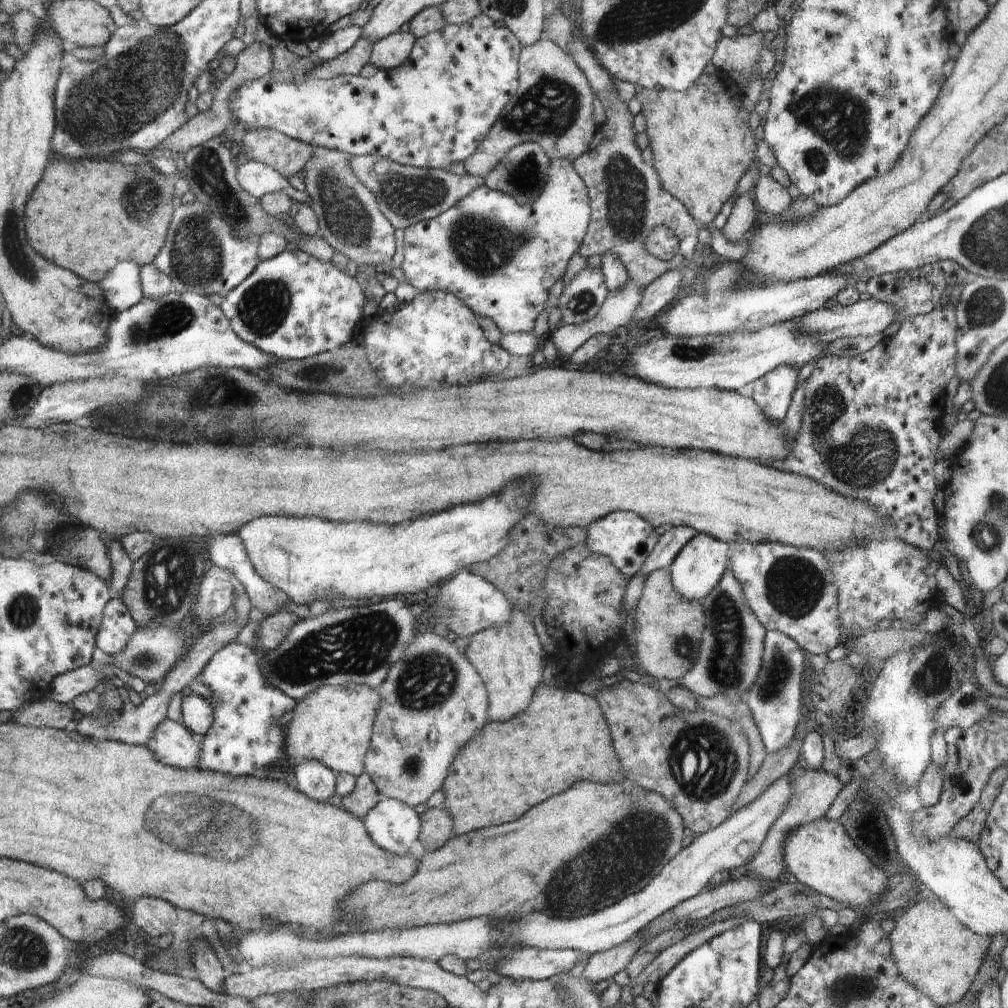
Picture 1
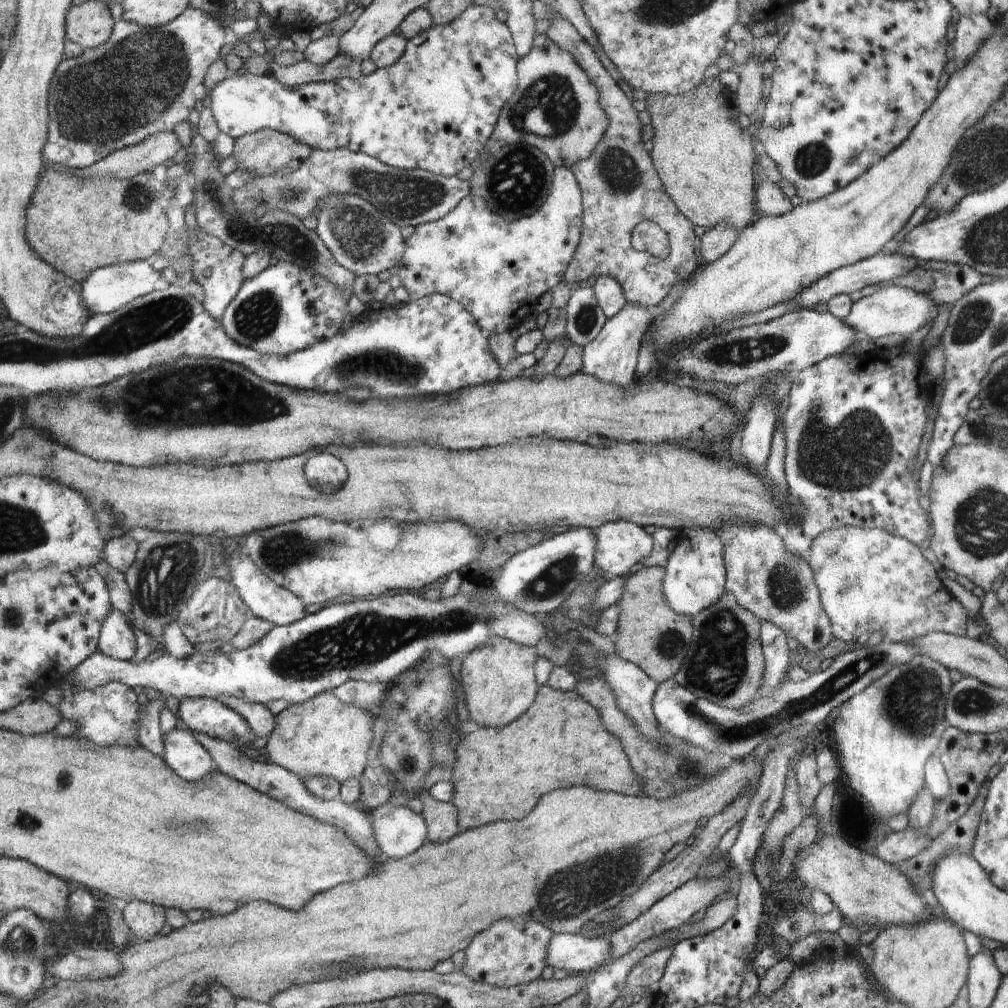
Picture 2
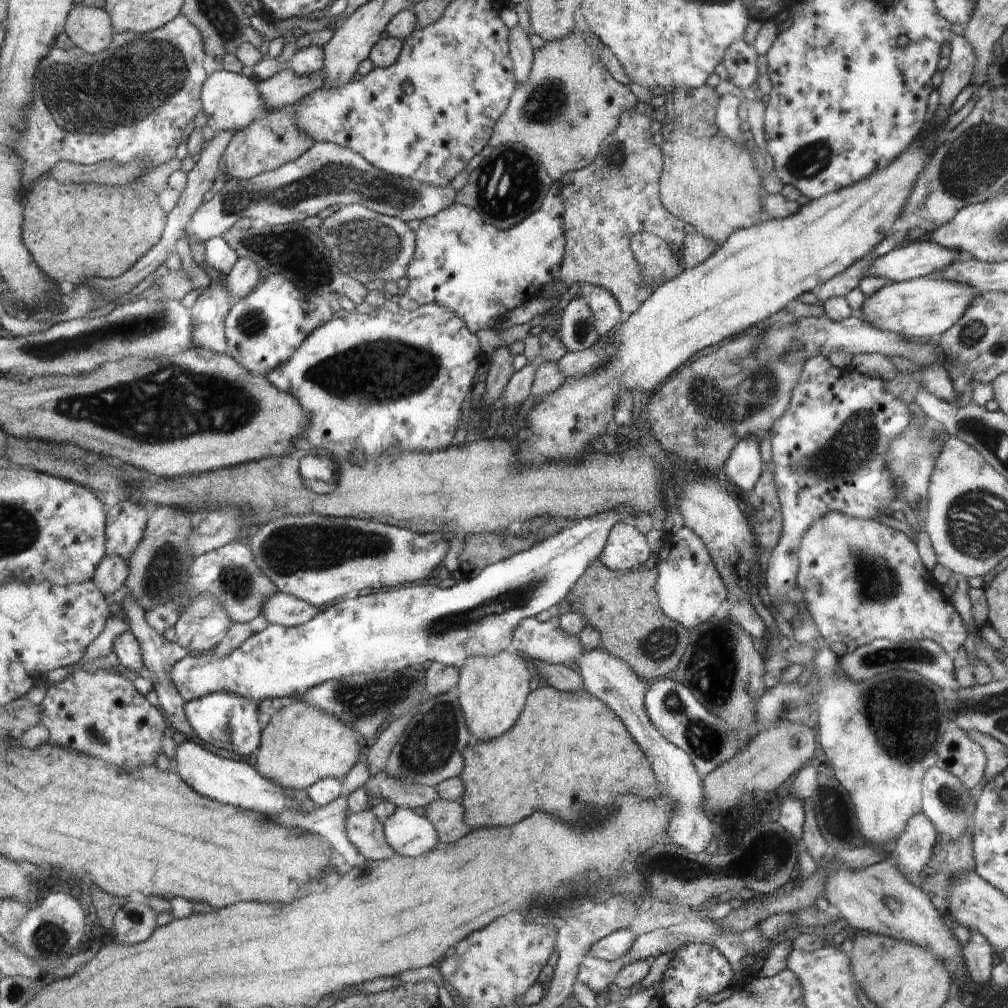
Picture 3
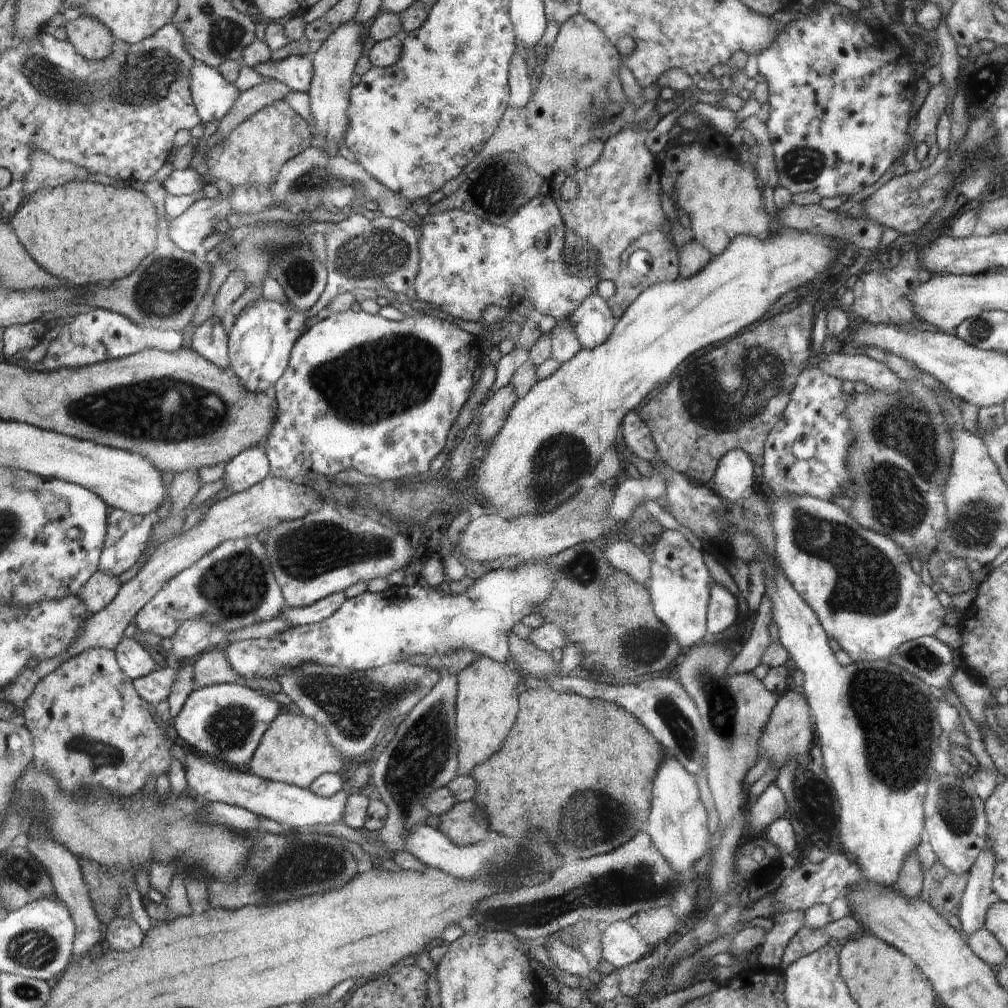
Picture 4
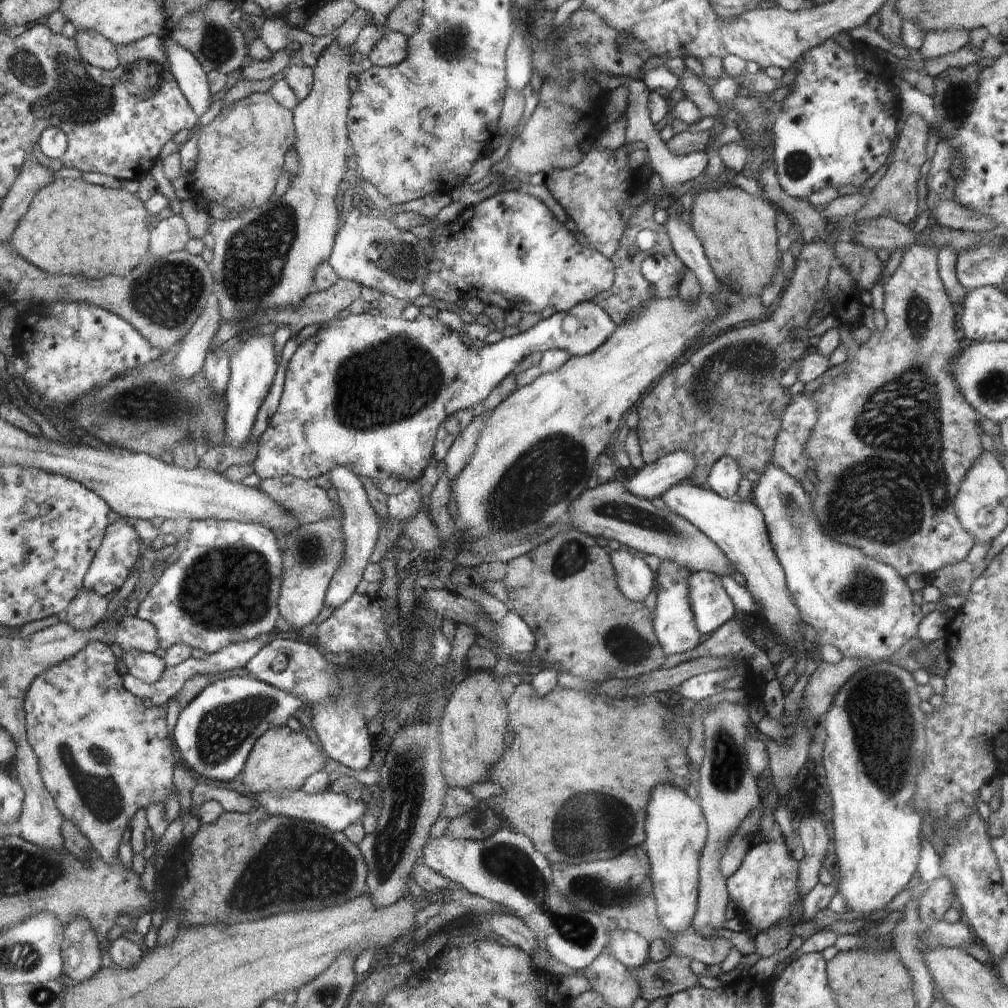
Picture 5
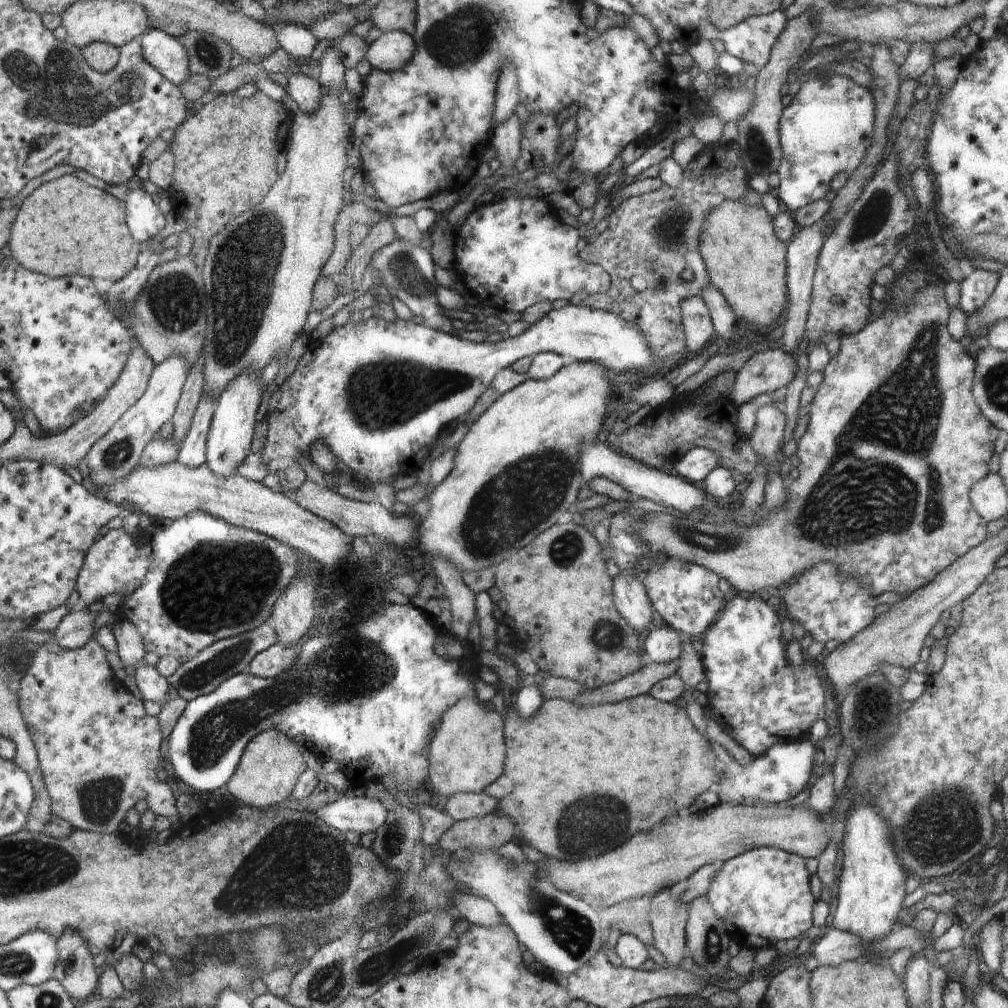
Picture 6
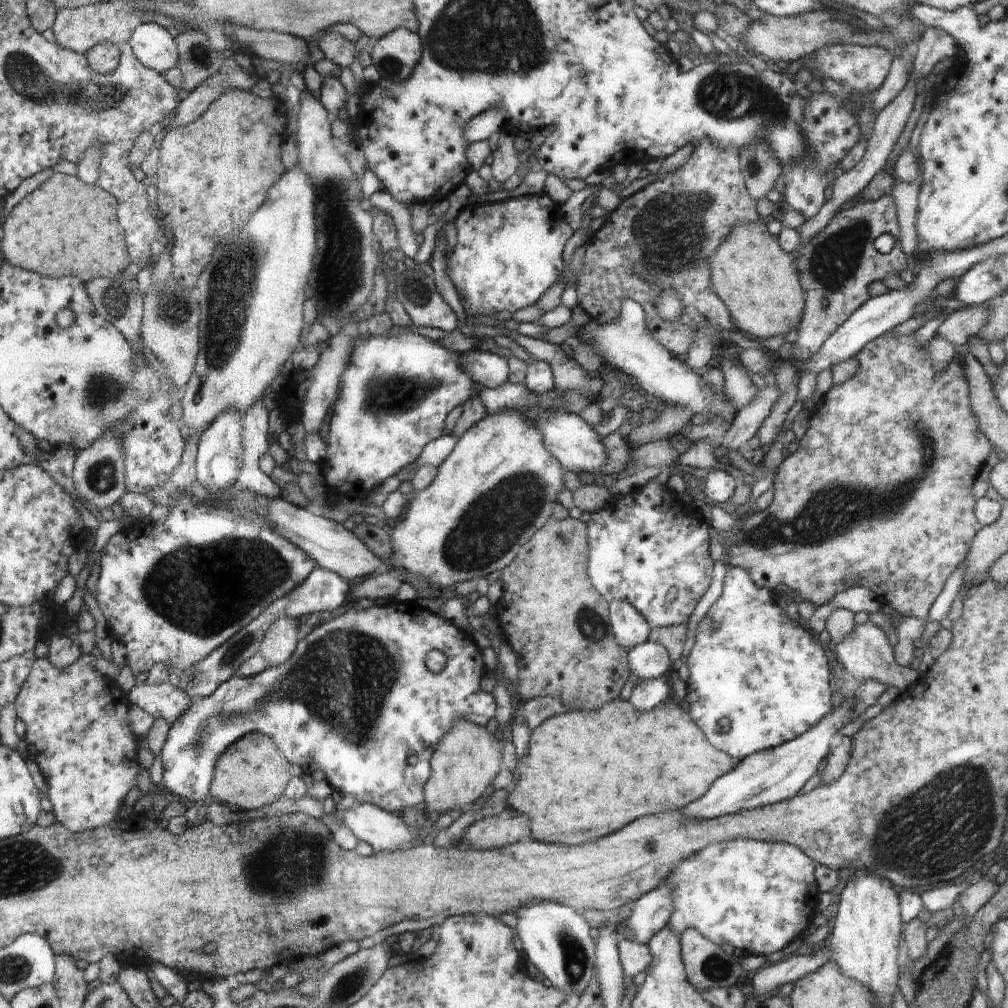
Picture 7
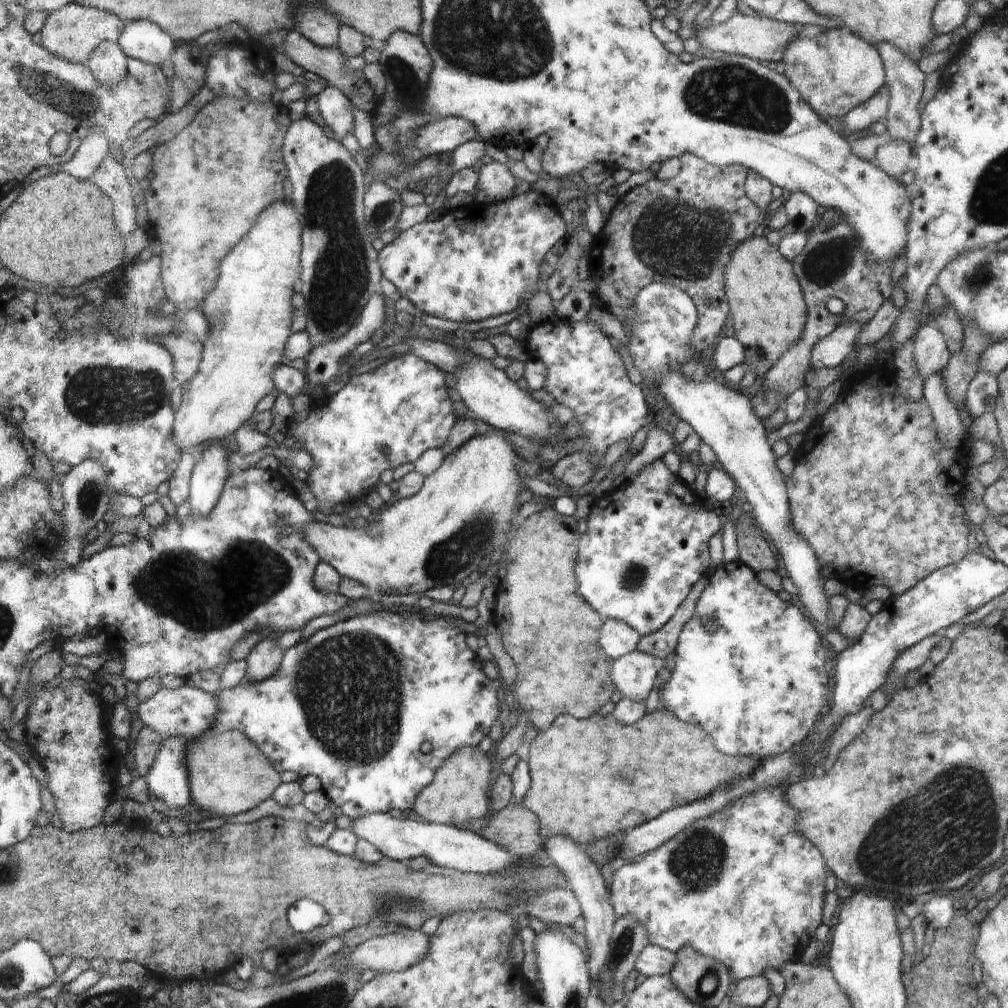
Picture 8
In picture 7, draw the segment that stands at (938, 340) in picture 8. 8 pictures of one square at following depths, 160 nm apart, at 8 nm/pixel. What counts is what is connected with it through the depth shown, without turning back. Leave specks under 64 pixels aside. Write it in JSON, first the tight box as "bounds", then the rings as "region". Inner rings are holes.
{"bounds":[936,305,990,346],"region":[[[970,305],[950,312],[936,335],[942,335],[955,346],[958,343],[967,343],[972,336],[978,336],[990,317],[989,310],[984,305]]]}

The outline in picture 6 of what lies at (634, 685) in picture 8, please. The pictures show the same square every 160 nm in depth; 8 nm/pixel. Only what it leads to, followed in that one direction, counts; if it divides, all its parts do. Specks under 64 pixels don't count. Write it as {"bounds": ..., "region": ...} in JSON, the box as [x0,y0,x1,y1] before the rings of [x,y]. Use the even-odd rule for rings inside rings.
{"bounds":[644,626,683,663],"region":[[[668,626],[650,631],[644,643],[644,655],[648,662],[667,663],[681,656],[683,640],[676,629]]]}

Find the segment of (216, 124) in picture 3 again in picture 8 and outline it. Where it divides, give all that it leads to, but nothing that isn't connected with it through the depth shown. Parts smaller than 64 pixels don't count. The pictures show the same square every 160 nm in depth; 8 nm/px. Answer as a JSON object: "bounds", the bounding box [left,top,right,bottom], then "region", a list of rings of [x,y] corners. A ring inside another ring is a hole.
{"bounds":[117,19,175,66],"region":[[[145,19],[126,22],[117,44],[128,57],[160,66],[171,59],[175,49],[174,39]]]}

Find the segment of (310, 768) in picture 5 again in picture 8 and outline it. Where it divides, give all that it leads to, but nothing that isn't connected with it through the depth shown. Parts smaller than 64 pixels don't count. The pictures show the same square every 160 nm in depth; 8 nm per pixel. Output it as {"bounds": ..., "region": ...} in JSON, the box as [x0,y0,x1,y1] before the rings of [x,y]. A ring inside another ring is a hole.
{"bounds":[189,730,282,820],"region":[[[210,730],[192,740],[189,769],[192,801],[198,802],[206,812],[212,812],[216,820],[256,808],[266,798],[272,798],[282,784],[282,778],[271,766],[270,760],[240,731],[214,733]]]}

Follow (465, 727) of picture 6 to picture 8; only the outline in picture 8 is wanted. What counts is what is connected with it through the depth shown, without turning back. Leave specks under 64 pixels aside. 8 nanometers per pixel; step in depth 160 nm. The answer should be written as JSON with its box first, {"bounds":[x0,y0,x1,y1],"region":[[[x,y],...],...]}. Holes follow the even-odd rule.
{"bounds":[412,746,490,825],"region":[[[478,746],[460,748],[452,754],[435,773],[434,781],[425,788],[417,798],[412,815],[421,821],[442,823],[444,825],[461,825],[486,815],[486,798],[490,782],[490,760]]]}

